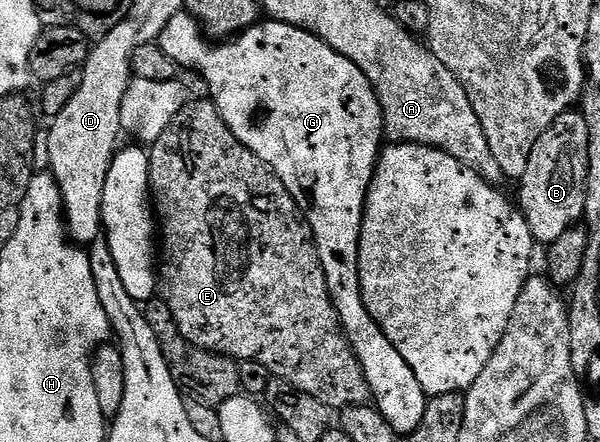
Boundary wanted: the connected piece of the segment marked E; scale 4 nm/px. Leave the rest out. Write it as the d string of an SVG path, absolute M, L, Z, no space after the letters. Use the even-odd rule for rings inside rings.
M209 98L203 100L191 99L176 114L176 118L160 134L160 138L149 149L150 153L150 195L152 207L156 213L157 223L160 225L160 260L166 265L157 269L160 281L160 296L166 301L168 310L172 310L172 318L180 330L182 337L192 346L203 348L209 352L219 352L222 356L230 356L236 361L260 362L264 370L268 370L275 380L282 380L304 394L312 394L321 404L331 410L341 410L370 404L372 397L370 387L364 378L364 370L352 350L352 346L342 333L342 323L338 320L338 311L334 309L332 298L328 294L324 266L318 257L318 248L314 244L314 234L310 231L310 224L302 214L302 209L292 198L284 182L248 146L244 146L228 130L224 118L220 118L220 110L216 110L214 101Z

